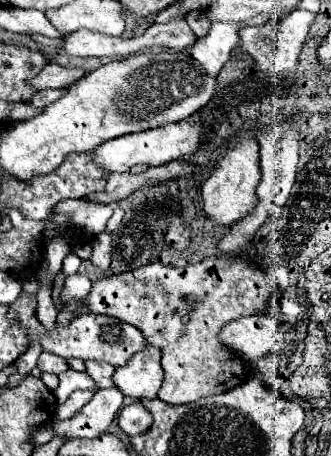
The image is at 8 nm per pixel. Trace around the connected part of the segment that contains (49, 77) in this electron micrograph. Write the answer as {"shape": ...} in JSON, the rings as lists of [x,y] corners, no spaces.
{"shape":[[[50,62],[30,84],[36,86],[38,90],[46,88],[68,88],[72,86],[78,78],[82,78],[86,72],[82,68],[72,68],[72,66],[60,66]]]}

